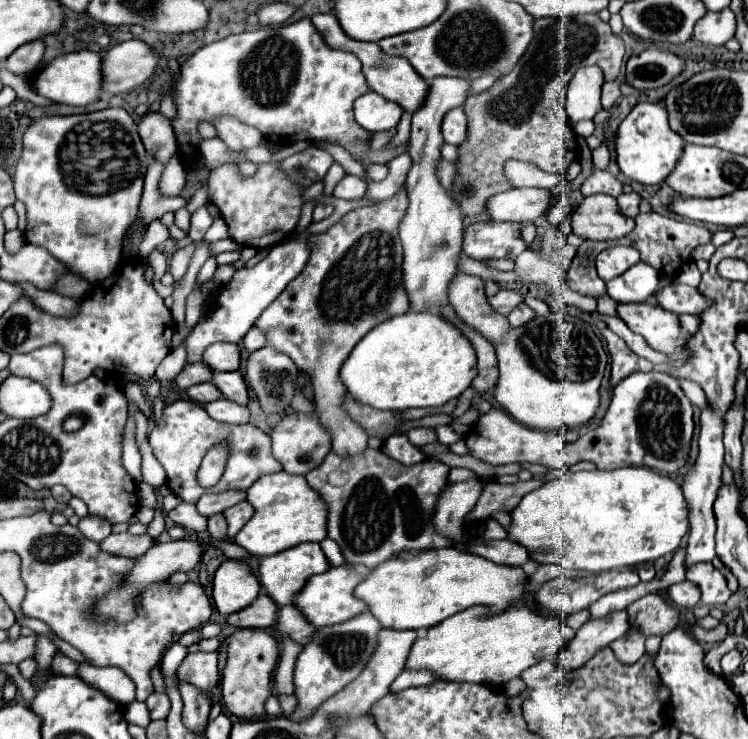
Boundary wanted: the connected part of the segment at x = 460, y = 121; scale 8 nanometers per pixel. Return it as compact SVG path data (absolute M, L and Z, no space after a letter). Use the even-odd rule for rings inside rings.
M460 106L452 108L444 116L442 136L444 136L444 142L448 142L452 146L458 146L464 140L464 136L466 136L466 114L464 114L464 110Z

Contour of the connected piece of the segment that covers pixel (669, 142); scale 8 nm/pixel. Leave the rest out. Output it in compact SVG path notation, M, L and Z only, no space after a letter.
M652 102L636 104L616 130L616 164L620 172L632 182L640 184L664 182L664 178L668 176L668 172L672 172L676 160L680 158L682 148L684 140L670 130L668 114L660 104Z

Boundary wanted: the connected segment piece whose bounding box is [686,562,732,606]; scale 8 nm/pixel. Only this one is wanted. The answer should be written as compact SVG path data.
M710 562L708 564L696 564L686 570L686 578L696 582L702 590L702 602L706 606L716 606L716 604L726 604L732 592L726 586L726 576L716 570Z

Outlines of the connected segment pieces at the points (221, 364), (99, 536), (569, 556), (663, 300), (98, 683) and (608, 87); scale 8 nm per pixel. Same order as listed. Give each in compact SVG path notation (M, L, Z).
M212 344L206 352L204 352L204 364L208 366L216 366L218 372L232 372L232 370L240 370L242 358L240 358L240 346L238 344Z
M92 514L84 516L78 528L84 532L84 536L90 536L90 540L96 540L96 542L102 542L112 532L112 524L106 518L92 516Z
M644 466L574 474L566 472L564 476L544 482L538 490L526 494L510 516L512 524L508 528L508 536L522 544L532 560L540 564L556 564L564 570L602 572L638 562L654 562L660 556L674 554L680 548L682 538L690 532L690 508L682 488L670 476Z
M670 284L668 288L662 288L660 296L656 296L656 302L664 310L676 314L702 314L706 308L712 306L712 302L696 288L684 284Z
M80 664L78 676L84 678L86 684L90 682L94 688L100 688L108 698L116 700L122 708L136 700L136 684L122 668L100 668L92 664Z
M604 82L602 84L602 106L610 110L620 98L620 88L616 82Z

